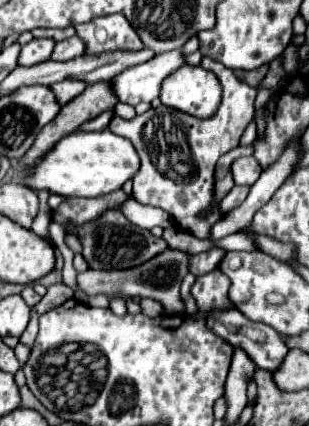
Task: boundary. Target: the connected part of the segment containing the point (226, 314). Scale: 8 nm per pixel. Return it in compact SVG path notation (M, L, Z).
M235 307L229 309L213 309L207 317L207 327L219 335L221 339L225 339L231 347L239 347L247 353L247 357L255 363L255 367L259 369L267 369L273 371L281 365L281 359L285 359L287 355L287 347L281 335L277 335L277 331L273 331L273 327L265 325L265 323L253 323L251 319L245 319L245 315L241 315L241 311L237 311Z

